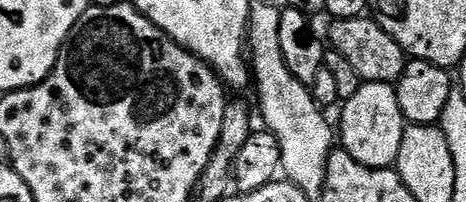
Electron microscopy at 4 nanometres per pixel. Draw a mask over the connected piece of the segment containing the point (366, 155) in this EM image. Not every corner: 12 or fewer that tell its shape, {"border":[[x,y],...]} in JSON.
{"border":[[392,84],[343,101],[338,140],[368,168],[392,168],[406,121]]}

